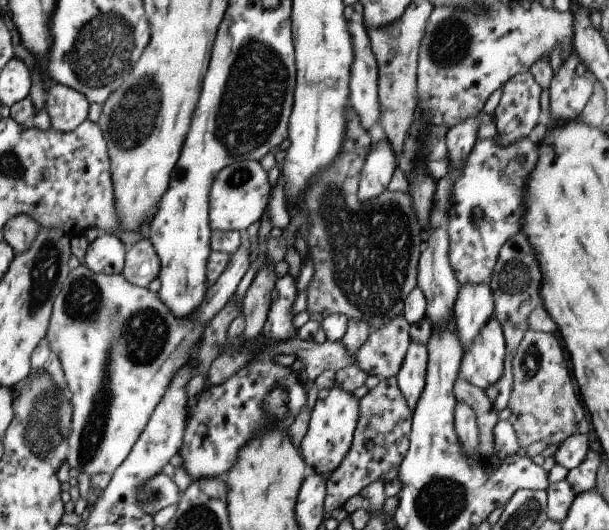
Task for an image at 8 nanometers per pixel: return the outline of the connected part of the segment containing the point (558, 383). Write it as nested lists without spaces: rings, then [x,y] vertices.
[[[526,330],[509,360],[513,375],[512,389],[506,407],[519,447],[530,443],[556,445],[569,435],[588,433],[582,402],[578,397],[568,359],[560,338],[546,332]]]

